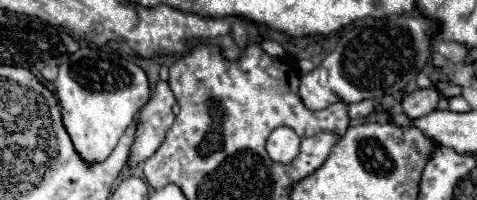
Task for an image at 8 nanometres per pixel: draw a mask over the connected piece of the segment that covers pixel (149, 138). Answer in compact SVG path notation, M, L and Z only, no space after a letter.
M158 82L152 98L138 114L138 132L136 142L132 144L130 164L136 166L138 162L150 158L164 142L170 126L174 124L174 94L166 82Z

